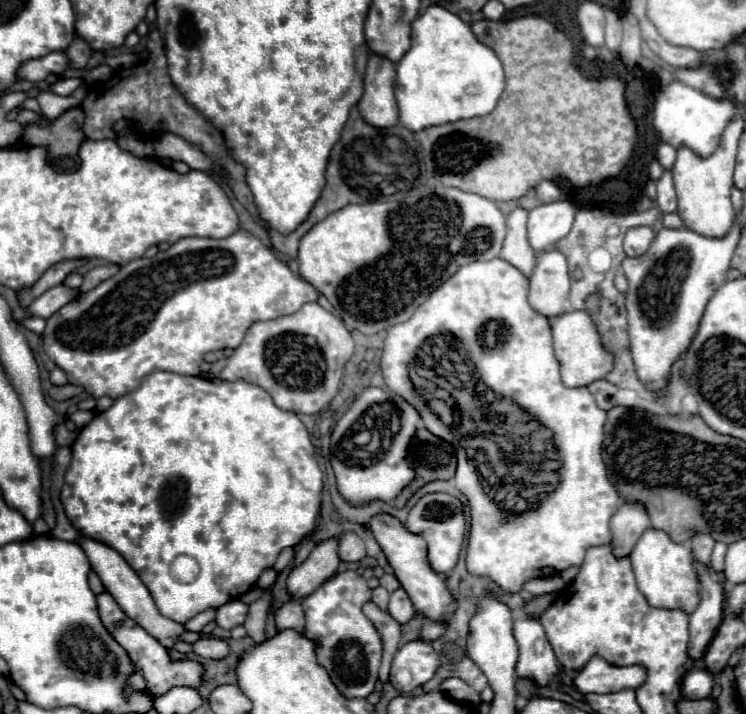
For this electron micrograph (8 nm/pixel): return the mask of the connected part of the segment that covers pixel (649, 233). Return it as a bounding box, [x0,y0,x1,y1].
[623,227,653,257]

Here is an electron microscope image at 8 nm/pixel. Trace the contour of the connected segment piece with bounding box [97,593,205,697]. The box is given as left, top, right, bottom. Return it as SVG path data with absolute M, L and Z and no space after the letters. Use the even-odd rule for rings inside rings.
M109 593L99 595L97 597L97 605L99 605L99 617L101 617L105 629L129 653L129 657L131 657L131 661L135 665L135 671L143 675L145 691L151 697L165 695L171 687L201 687L203 673L205 673L205 667L201 663L197 663L197 661L183 661L183 659L171 659L167 649L155 637L151 637L147 631L143 631L141 625L131 621Z

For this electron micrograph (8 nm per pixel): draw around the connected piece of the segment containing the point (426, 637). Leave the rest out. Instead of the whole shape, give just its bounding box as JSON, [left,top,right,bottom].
[421,623,445,641]

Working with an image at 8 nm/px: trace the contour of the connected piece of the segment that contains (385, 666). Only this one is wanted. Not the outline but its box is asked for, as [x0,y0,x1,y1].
[363,601,401,681]

